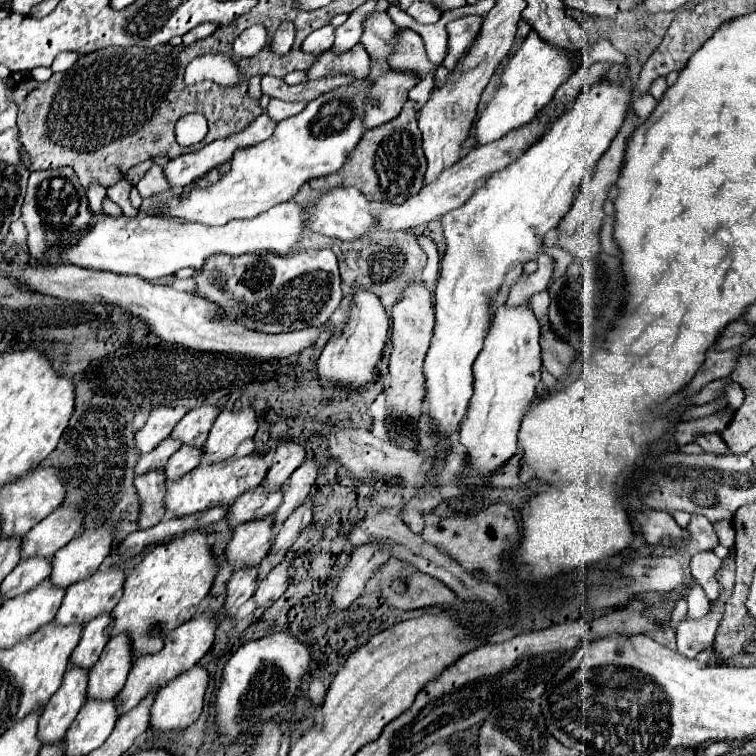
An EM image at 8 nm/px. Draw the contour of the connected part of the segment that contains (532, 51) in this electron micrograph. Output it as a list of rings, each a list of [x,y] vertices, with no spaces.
[[[531,29],[521,47],[509,57],[507,65],[503,67],[499,87],[493,91],[491,101],[485,105],[485,109],[479,113],[475,121],[475,145],[497,141],[507,133],[511,133],[513,129],[531,123],[553,99],[557,87],[563,81],[567,81],[567,77],[573,75],[575,71],[577,65],[573,61],[573,55],[541,41],[539,35]]]

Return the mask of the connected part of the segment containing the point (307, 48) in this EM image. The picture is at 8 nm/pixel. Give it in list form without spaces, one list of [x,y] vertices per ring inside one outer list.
[[[327,25],[327,27],[321,27],[317,31],[313,31],[301,45],[301,51],[303,53],[309,53],[309,55],[321,55],[323,51],[327,51],[331,45],[333,45],[333,31],[335,27],[333,25]]]

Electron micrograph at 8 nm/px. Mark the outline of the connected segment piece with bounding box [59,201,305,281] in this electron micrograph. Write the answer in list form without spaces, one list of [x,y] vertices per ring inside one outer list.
[[[295,201],[275,205],[253,219],[235,219],[223,227],[207,227],[201,223],[179,223],[167,217],[99,217],[89,231],[69,247],[59,249],[59,259],[85,269],[111,271],[119,275],[137,275],[155,281],[177,273],[183,267],[199,269],[207,257],[215,253],[275,253],[287,255],[295,249],[305,229],[303,209]]]

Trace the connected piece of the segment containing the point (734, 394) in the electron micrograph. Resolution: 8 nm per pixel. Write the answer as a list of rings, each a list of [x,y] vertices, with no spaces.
[[[739,383],[731,385],[731,387],[727,389],[727,397],[729,397],[729,405],[737,409],[737,407],[743,403],[743,389],[741,389],[741,385],[739,385]]]

